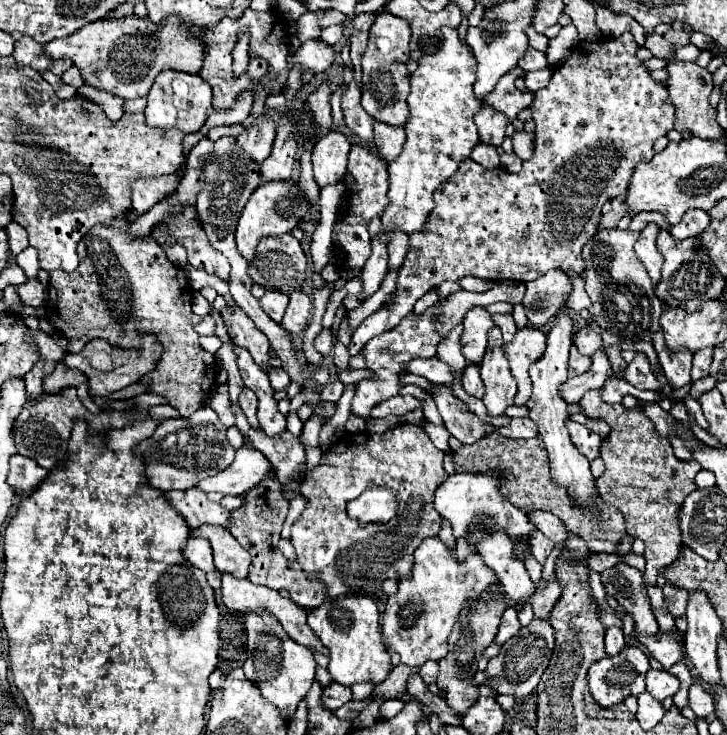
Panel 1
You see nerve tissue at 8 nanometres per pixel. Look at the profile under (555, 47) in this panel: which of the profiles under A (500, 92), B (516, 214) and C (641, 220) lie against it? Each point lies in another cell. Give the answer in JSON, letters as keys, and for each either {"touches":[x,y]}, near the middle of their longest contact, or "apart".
{"A":"apart","B":{"touches":[567,56]},"C":"apart"}

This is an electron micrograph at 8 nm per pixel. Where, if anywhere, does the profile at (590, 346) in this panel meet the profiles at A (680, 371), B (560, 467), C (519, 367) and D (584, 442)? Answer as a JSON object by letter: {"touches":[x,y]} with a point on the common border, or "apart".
{"A":"apart","B":{"touches":[572,336]},"C":"apart","D":"apart"}

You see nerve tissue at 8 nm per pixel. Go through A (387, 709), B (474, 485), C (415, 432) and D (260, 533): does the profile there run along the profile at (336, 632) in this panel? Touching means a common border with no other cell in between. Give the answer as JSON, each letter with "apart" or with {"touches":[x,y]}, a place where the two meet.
{"A":"apart","B":"apart","C":{"touches":[348,595]},"D":{"touches":[317,606]}}

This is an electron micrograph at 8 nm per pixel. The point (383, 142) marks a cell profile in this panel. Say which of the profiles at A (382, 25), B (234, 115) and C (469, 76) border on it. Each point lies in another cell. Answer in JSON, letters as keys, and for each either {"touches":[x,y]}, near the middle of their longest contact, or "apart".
{"A":{"touches":[388,125]},"B":"apart","C":{"touches":[402,147]}}

